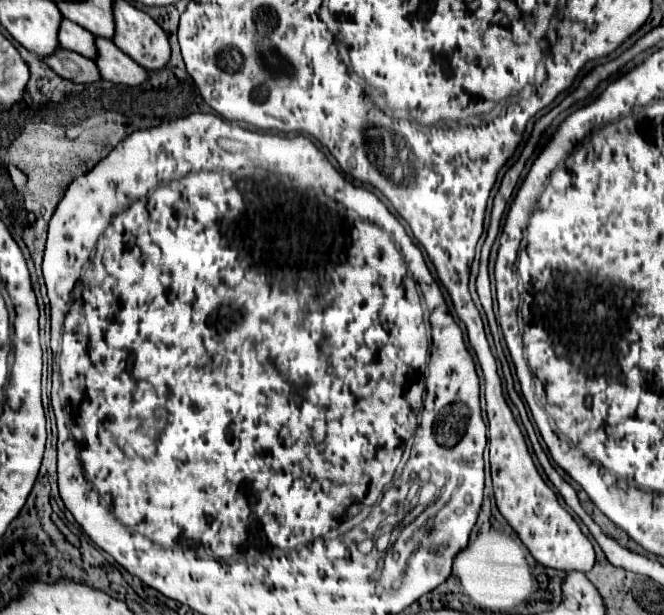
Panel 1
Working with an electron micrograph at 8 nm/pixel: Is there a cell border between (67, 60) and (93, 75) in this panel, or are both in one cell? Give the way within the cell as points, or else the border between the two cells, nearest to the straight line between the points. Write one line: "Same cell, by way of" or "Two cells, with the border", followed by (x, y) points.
Same cell, by way of (79, 74)

